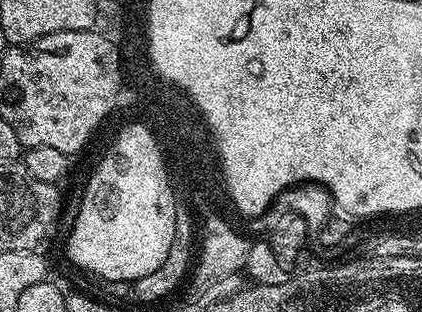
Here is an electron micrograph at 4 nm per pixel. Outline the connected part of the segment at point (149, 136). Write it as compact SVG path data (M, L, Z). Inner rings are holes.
M128 122L123 126L116 133L111 148L100 157L95 172L88 177L87 188L81 191L76 223L66 239L67 255L80 267L80 272L109 281L132 282L161 269L164 264L176 228L177 198L164 148L154 132L143 122Z

